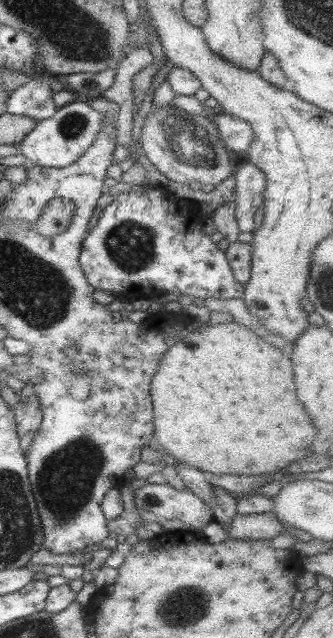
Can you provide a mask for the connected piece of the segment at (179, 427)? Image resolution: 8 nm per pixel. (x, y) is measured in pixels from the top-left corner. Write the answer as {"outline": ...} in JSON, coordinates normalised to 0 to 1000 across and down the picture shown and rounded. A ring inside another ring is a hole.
{"outline":[[[676,503],[652,509],[610,508],[610,514],[592,514],[592,517],[568,520],[544,534],[526,536],[520,544],[495,552],[474,582],[459,591],[453,622],[459,641],[465,641],[462,685],[474,688],[486,710],[492,713],[520,713],[538,724],[589,732],[607,740],[628,740],[646,745],[787,746],[796,741],[820,741],[862,732],[871,726],[898,724],[898,719],[922,716],[922,701],[934,697],[940,685],[952,682],[952,672],[940,666],[928,666],[934,660],[922,654],[916,638],[892,625],[871,556],[856,556],[856,552],[844,553],[835,544],[790,533],[760,517],[703,503]]]}

